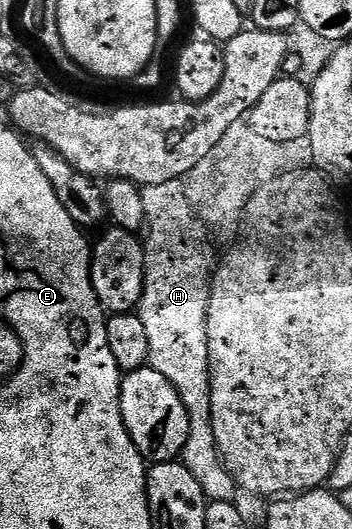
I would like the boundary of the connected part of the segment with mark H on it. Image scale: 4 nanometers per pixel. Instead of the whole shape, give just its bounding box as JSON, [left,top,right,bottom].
[136,180,240,501]

